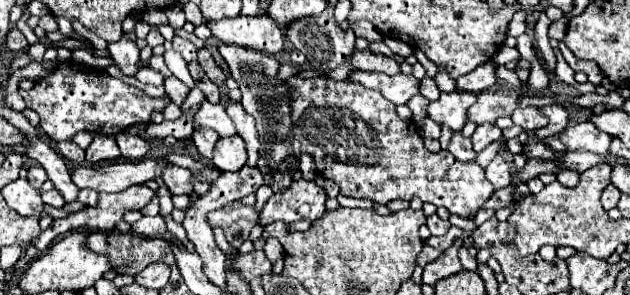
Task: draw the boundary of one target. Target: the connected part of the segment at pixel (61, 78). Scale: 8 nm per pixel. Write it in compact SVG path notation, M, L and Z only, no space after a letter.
M60 63L56 71L52 71L42 81L36 81L30 91L20 91L20 95L24 97L26 107L34 109L40 115L42 131L56 143L72 139L80 131L118 135L130 125L148 121L154 109L162 111L164 105L170 101L168 97L148 97L140 89L110 77L102 69L74 63Z

